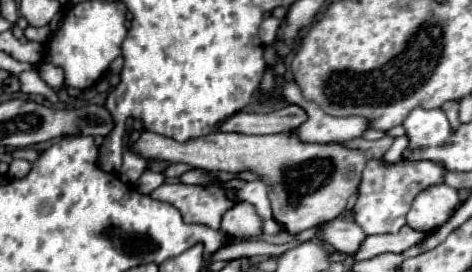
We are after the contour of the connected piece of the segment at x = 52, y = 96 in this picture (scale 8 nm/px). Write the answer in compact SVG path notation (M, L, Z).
M32 69L32 71L22 71L18 75L18 81L20 81L20 93L26 93L26 95L38 95L38 93L44 93L44 97L50 101L50 103L56 103L58 97L56 93L40 79L40 75Z

